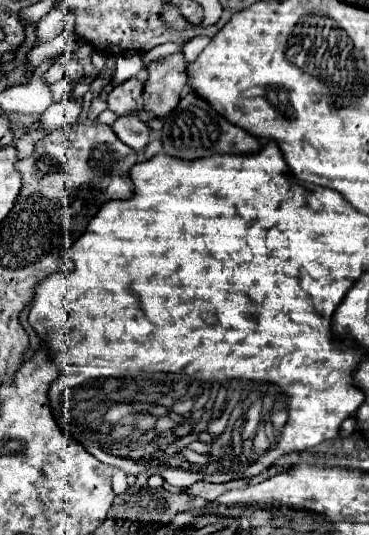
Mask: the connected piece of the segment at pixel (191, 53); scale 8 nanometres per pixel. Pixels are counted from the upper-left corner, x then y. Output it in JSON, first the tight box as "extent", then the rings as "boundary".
{"extent":[183,36,209,62],"boundary":[[[195,36],[193,40],[189,40],[185,46],[183,46],[183,54],[185,54],[185,60],[187,62],[193,62],[199,54],[201,54],[201,50],[209,44],[209,36]]]}

